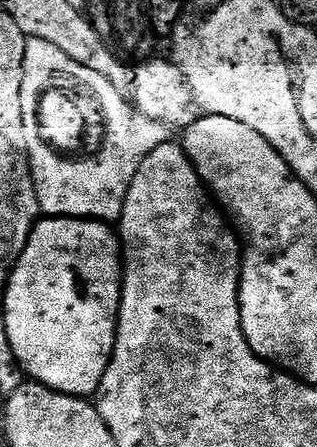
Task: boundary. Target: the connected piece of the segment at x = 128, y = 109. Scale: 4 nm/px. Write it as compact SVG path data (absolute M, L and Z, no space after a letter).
M35 37L28 38L25 43L22 101L28 103L37 98L41 86L45 85L47 71L52 70L76 73L78 77L87 79L88 85L96 89L98 97L101 97L101 104L105 106L109 135L101 156L93 164L93 169L89 169L89 181L85 181L78 164L67 163L59 155L38 147L30 148L29 170L33 172L33 186L37 192L37 202L41 212L45 217L75 217L106 223L120 222L125 197L129 194L129 188L143 159L150 151L150 146L145 145L144 139L141 138L145 133L144 127L140 125L142 122L134 106L127 100L126 94L121 92L118 85L111 83L111 79L99 75L96 71L91 71L88 67L81 66L79 62L73 60L71 55L55 47L55 44Z

